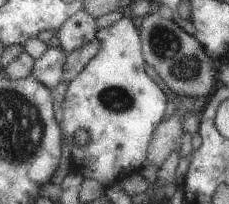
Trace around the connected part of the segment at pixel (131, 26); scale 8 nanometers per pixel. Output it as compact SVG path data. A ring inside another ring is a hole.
M122 17L109 27L102 28L96 31L96 40L100 42L100 50L97 50L96 54L86 63L86 66L80 71L80 74L76 75L76 78L67 84L67 90L65 98L61 103L62 106L62 133L64 134L64 140L68 141L71 156L72 156L72 172L76 174L82 174L84 178L94 179L96 182L107 188L114 184L120 183L124 178L130 176L130 174L139 173L144 167L142 162L146 160L146 150L148 150L148 144L150 144L150 138L156 130L156 126L162 122L164 114L166 112L166 94L160 89L160 86L147 74L146 68L144 68L144 56L142 56L141 40L137 29L137 20L134 17L127 18ZM84 130L89 135L89 141L78 146L74 140L74 134L76 132Z

